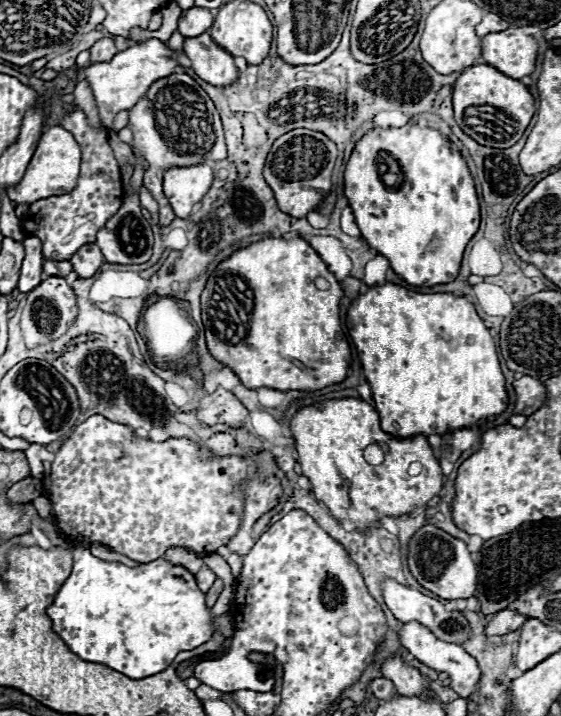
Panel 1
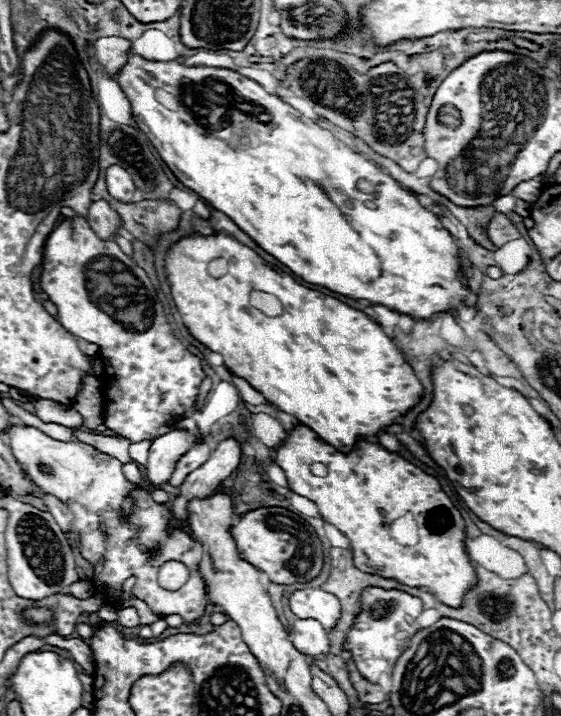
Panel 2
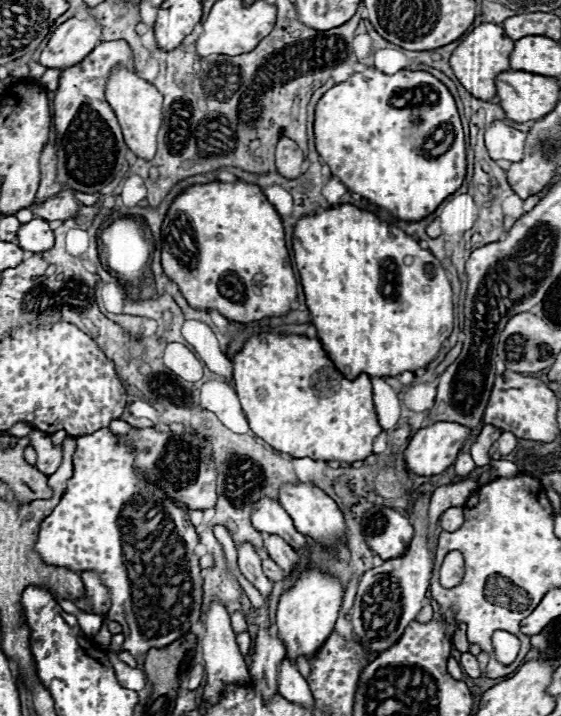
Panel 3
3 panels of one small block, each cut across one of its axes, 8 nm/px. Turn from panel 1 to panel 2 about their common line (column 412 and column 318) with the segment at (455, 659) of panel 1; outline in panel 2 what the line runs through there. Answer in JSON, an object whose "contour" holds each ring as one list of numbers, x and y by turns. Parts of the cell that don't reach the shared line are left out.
{"contour":[[298,618,290,628,290,638,306,656,326,656,330,652,328,632,312,618]]}

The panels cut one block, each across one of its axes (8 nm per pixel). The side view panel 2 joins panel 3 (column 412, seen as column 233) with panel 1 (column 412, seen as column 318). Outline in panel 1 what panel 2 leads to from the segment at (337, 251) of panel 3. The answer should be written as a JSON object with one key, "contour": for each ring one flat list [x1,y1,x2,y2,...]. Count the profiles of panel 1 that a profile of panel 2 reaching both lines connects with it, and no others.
{"contour":[[382,284,382,286,372,286,368,288,366,294,360,294,352,306,348,308,346,314,346,326,350,330,350,336,356,344,356,352,360,356,366,380,372,388,374,394,374,406,380,414,380,422,382,422,382,430,386,430,392,436,398,438,410,438,410,436,430,436,430,434,450,434,454,430,462,430,462,428,472,428,478,426,480,420,490,420,490,418,498,418,506,408,508,408,508,392,506,392,506,378,500,370,500,360,496,354,496,344,494,338,490,336,488,328,484,326,484,320,476,314,474,304,470,304,466,298,456,298,452,294,416,294,410,292,398,284]]}

